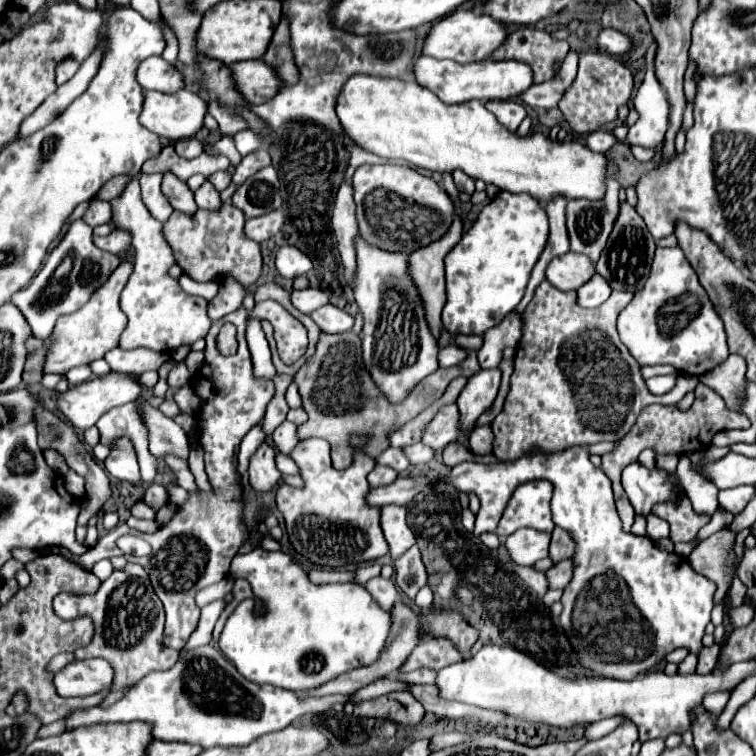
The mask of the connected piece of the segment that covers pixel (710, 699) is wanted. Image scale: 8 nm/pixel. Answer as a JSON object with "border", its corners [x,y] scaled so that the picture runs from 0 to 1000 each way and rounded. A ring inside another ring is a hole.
{"border":[[[944,915],[935,918],[930,925],[930,934],[943,947],[950,948],[966,923],[966,915]]]}

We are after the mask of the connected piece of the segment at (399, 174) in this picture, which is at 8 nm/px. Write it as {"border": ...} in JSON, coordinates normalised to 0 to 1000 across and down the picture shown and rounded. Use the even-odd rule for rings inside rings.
{"border":[[[475,220],[467,230],[475,310],[485,323],[512,333],[546,333],[581,317],[599,294],[599,267],[573,238],[538,220]]]}

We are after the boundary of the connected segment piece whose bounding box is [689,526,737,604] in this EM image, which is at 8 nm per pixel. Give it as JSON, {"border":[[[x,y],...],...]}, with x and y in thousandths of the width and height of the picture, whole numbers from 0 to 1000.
{"border":[[[967,696],[954,698],[951,704],[933,712],[914,733],[911,743],[914,749],[930,759],[933,765],[940,765],[948,772],[946,783],[946,799],[954,799],[956,786],[967,778],[967,767],[972,762],[972,704]]]}

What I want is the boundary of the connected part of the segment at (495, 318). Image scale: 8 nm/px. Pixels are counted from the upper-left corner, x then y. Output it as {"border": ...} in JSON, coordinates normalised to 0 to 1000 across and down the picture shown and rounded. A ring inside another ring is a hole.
{"border":[[[663,251],[589,341],[591,399],[586,407],[586,434],[599,444],[639,442],[679,413],[724,323],[724,310],[724,283],[702,257],[671,257],[671,251]]]}

